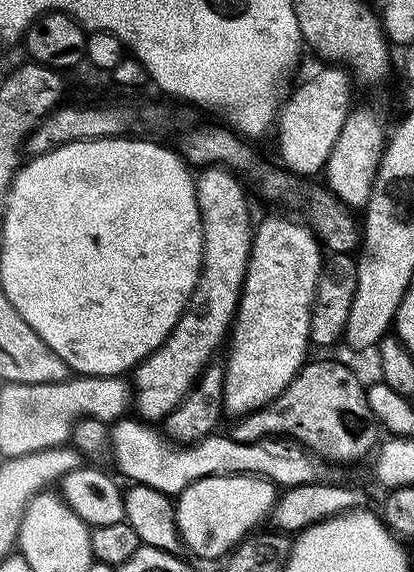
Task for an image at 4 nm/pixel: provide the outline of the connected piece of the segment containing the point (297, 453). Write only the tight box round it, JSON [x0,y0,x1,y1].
[110,418,324,498]

